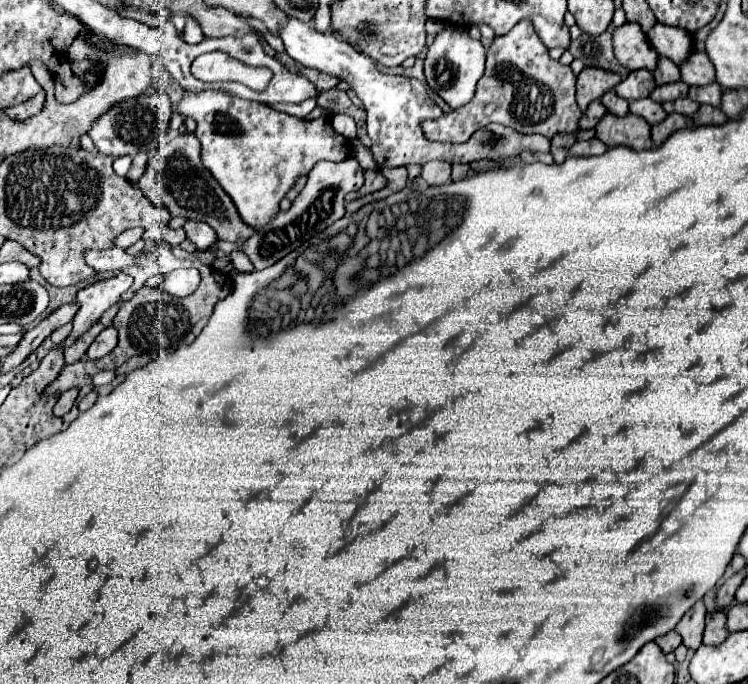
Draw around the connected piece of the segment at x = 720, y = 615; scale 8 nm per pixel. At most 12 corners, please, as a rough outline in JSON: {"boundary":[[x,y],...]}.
{"boundary":[[726,614],[706,616],[704,644],[718,646],[726,640]]}

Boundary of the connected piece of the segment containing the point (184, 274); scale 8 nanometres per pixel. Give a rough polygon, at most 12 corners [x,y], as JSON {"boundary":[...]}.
{"boundary":[[196,268],[164,274],[162,290],[190,296],[200,284]]}

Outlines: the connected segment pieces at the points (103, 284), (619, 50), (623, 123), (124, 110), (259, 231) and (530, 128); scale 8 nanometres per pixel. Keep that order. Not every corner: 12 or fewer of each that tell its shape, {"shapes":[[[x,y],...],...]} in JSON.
{"shapes":[[[120,272],[78,290],[82,302],[64,348],[74,344],[132,286]],[[638,24],[612,32],[614,56],[628,70],[654,70],[658,54]],[[606,112],[596,138],[632,150],[652,148],[650,124]],[[166,94],[122,100],[90,126],[100,154],[136,156],[164,136]],[[354,158],[318,162],[290,210],[244,244],[264,270],[344,216],[344,194],[364,184]],[[530,20],[494,38],[466,106],[420,122],[462,144],[492,122],[578,130],[576,76]]]}

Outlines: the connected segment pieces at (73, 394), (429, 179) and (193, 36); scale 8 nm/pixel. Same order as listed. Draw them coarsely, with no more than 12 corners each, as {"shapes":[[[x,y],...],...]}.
{"shapes":[[[66,390],[54,406],[56,416],[70,412],[78,398],[78,390]],[[432,160],[422,164],[424,182],[440,186],[450,182],[450,164]],[[186,18],[184,42],[200,44],[204,40],[202,30],[194,20]]]}

